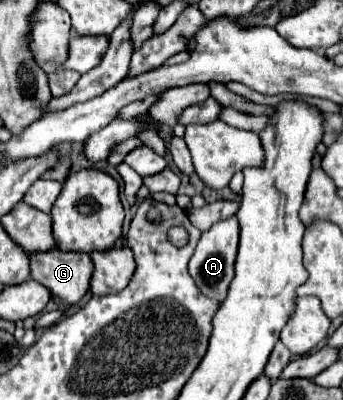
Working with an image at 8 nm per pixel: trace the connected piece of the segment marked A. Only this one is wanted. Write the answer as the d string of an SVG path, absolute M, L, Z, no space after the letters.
M236 217L224 219L222 223L214 223L212 229L202 233L198 247L190 259L190 275L200 289L202 295L222 303L228 293L228 285L234 279L234 261L236 261L236 249L238 249L238 237L240 237L240 225Z

